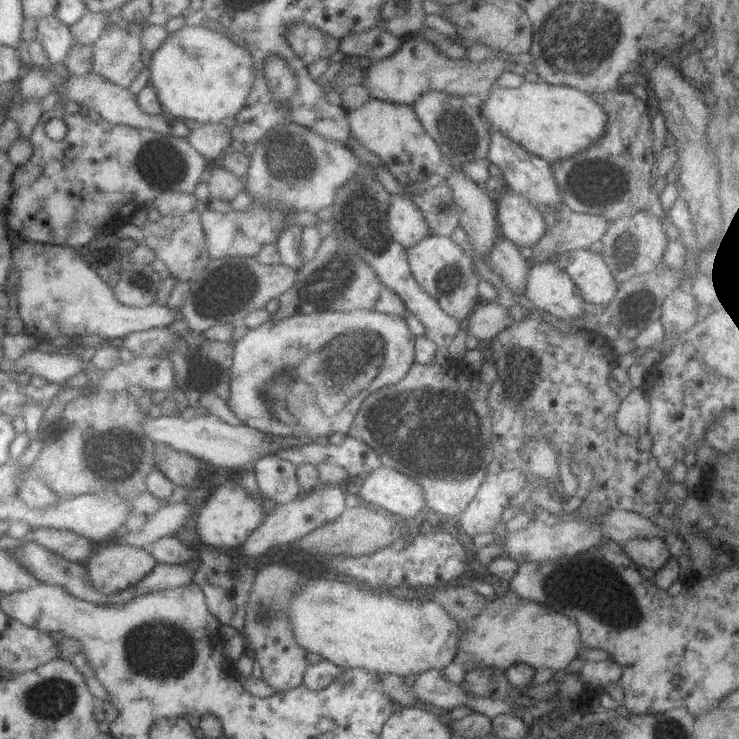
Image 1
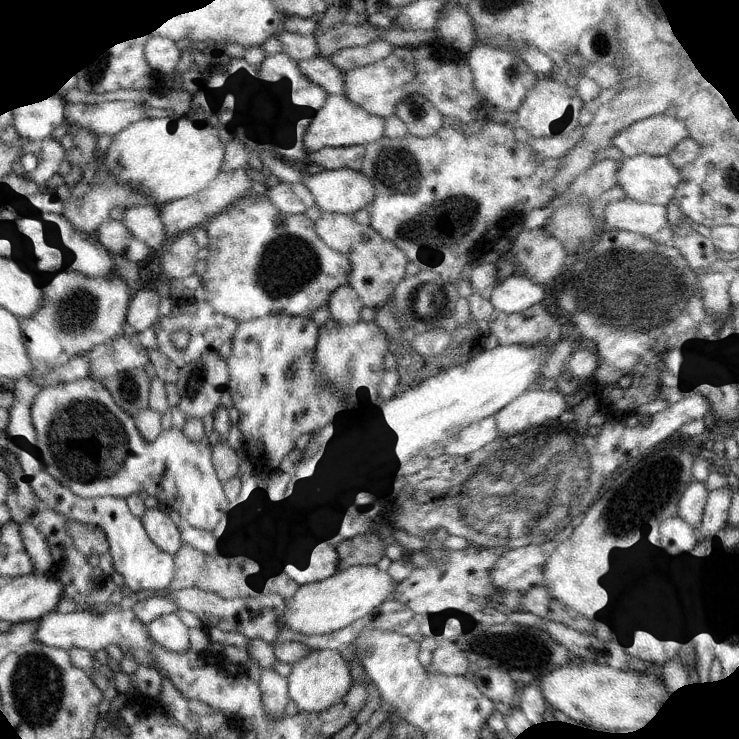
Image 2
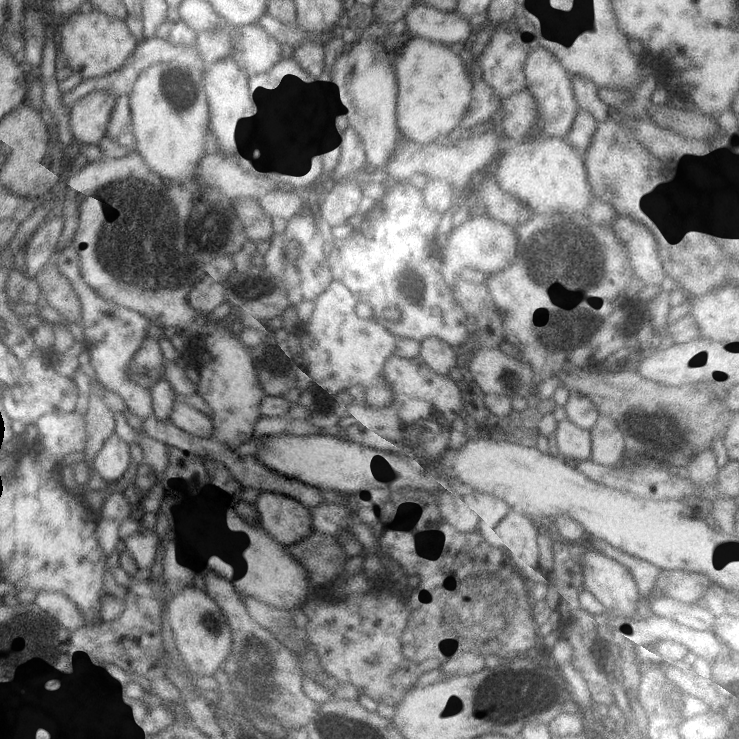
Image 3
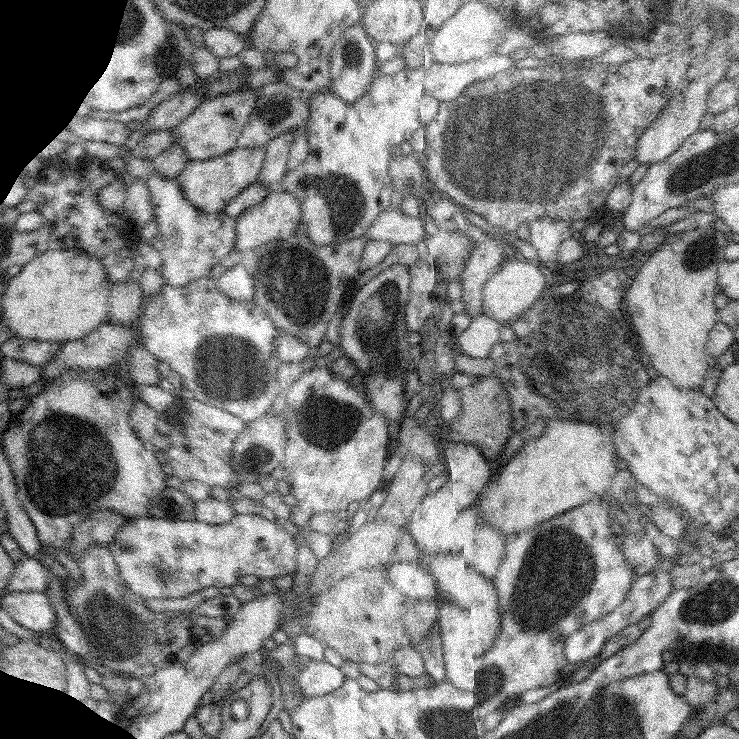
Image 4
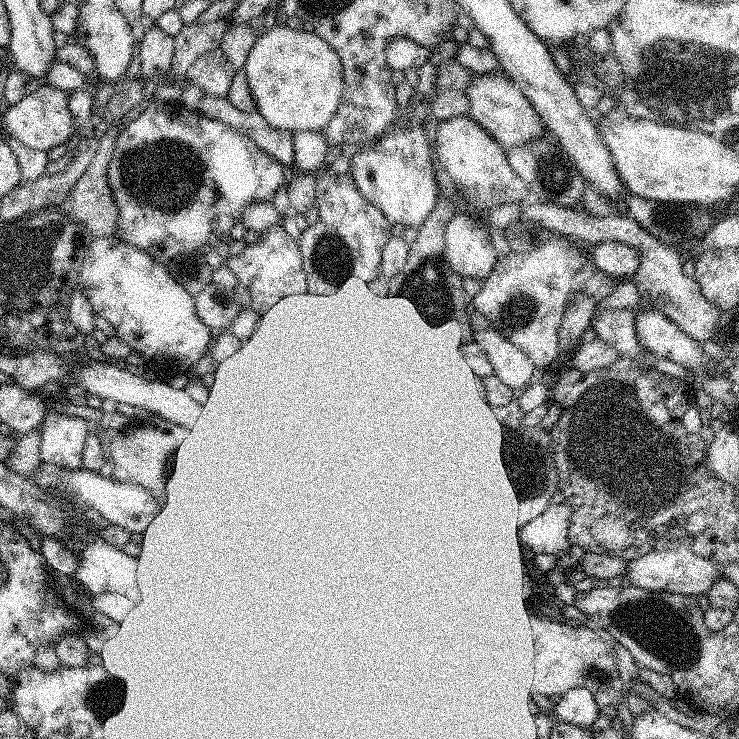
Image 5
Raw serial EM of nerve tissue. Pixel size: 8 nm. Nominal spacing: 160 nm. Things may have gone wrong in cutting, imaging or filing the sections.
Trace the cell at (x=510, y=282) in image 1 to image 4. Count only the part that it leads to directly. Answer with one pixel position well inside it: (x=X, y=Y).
(x=446, y=82)

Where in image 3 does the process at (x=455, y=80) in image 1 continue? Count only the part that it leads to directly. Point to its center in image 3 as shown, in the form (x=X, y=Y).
(x=621, y=170)

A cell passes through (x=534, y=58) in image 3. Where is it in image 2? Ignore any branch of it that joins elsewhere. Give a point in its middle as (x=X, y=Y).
(x=301, y=98)

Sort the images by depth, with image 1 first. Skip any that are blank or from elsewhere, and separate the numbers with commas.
1, 5, 4, 2, 3

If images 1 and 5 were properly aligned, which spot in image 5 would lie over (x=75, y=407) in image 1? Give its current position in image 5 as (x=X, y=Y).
(x=152, y=408)

